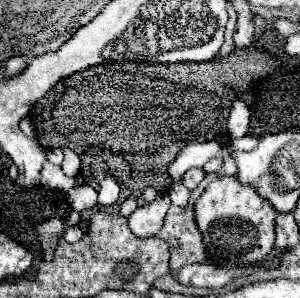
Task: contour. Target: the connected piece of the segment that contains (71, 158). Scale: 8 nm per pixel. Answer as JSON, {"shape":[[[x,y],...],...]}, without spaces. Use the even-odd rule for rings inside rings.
{"shape":[[[64,148],[64,162],[62,162],[62,172],[66,176],[76,176],[80,172],[80,158],[76,152],[70,148]]]}

